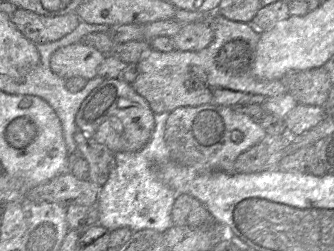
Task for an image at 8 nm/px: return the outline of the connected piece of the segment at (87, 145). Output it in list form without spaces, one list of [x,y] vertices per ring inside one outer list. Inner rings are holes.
[[[77,130],[74,134],[77,152],[88,164],[88,180],[98,186],[107,181],[113,167],[113,152],[105,145]]]

